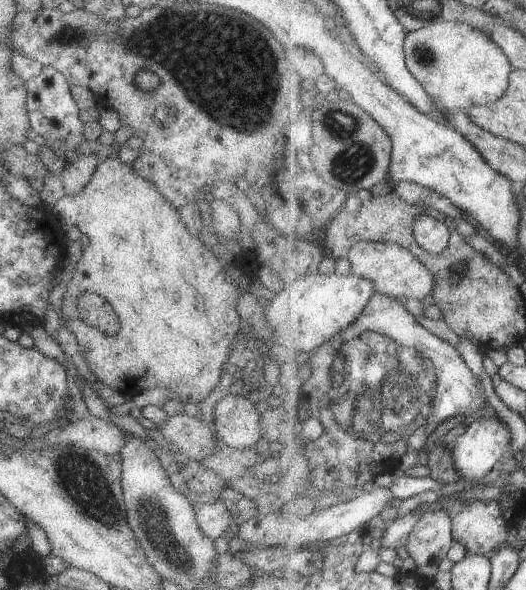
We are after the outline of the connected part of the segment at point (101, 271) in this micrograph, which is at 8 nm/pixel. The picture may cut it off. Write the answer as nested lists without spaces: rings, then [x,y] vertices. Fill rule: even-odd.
[[[116,154],[105,158],[104,161],[98,161],[96,169],[94,169],[86,187],[80,193],[76,193],[76,195],[65,194],[63,197],[60,197],[53,206],[52,213],[61,226],[75,226],[80,230],[80,234],[83,233],[90,240],[88,241],[87,248],[82,249],[81,257],[76,263],[76,267],[74,267],[74,273],[71,273],[72,279],[70,279],[66,291],[64,291],[60,310],[63,320],[59,321],[62,325],[66,325],[67,330],[72,334],[72,338],[78,342],[80,353],[92,375],[102,385],[130,398],[140,394],[145,389],[158,388],[175,393],[178,396],[177,400],[180,399],[181,403],[189,402],[190,404],[196,404],[202,402],[219,383],[222,368],[226,367],[228,362],[229,352],[234,343],[237,342],[238,332],[240,331],[239,325],[241,324],[241,319],[238,313],[236,313],[236,302],[242,293],[239,287],[231,280],[231,277],[225,273],[225,269],[219,262],[218,257],[208,249],[209,247],[200,242],[198,238],[188,233],[186,227],[180,222],[177,209],[172,208],[151,184],[136,176],[131,171],[130,165],[120,163]],[[84,292],[102,297],[112,307],[114,314],[119,320],[119,331],[116,334],[110,336],[106,334],[97,335],[94,329],[79,319],[77,298]]]

